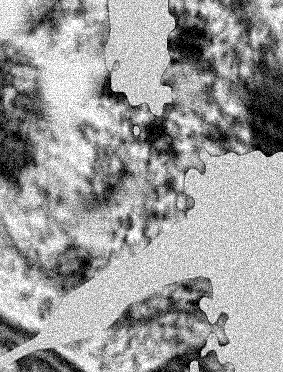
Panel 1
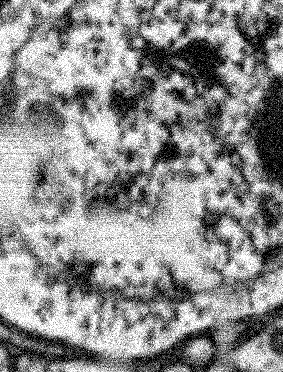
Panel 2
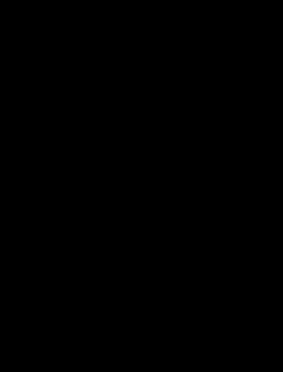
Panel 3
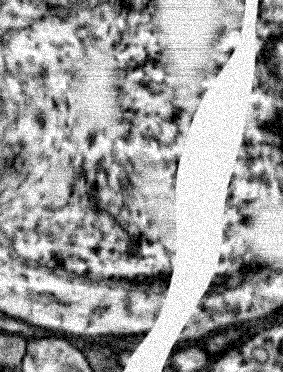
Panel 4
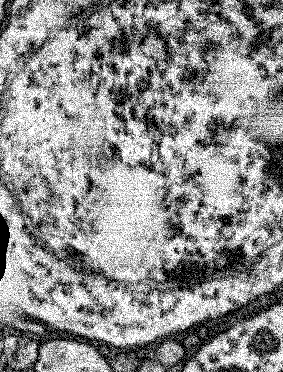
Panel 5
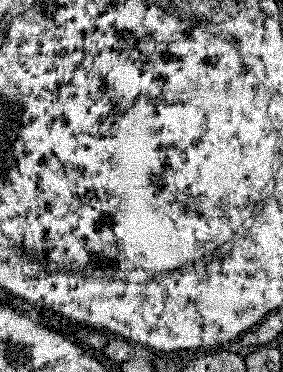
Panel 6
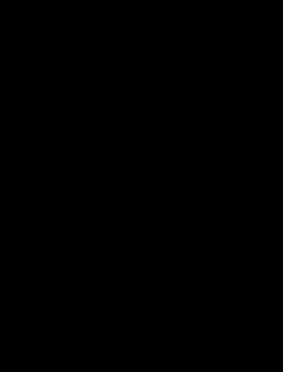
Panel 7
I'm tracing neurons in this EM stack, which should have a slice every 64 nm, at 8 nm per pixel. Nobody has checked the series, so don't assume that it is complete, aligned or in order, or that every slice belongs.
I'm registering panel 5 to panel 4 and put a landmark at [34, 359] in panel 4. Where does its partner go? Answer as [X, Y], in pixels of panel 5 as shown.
[51, 362]

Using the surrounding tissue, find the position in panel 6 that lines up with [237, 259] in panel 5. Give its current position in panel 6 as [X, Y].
[45, 263]

